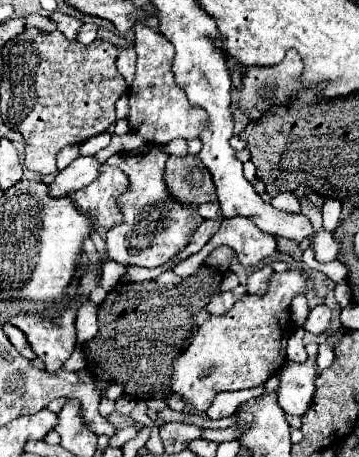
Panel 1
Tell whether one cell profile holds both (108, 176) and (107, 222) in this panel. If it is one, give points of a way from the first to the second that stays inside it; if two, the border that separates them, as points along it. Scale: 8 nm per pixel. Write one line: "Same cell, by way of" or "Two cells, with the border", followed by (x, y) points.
Same cell, by way of (107, 194)

